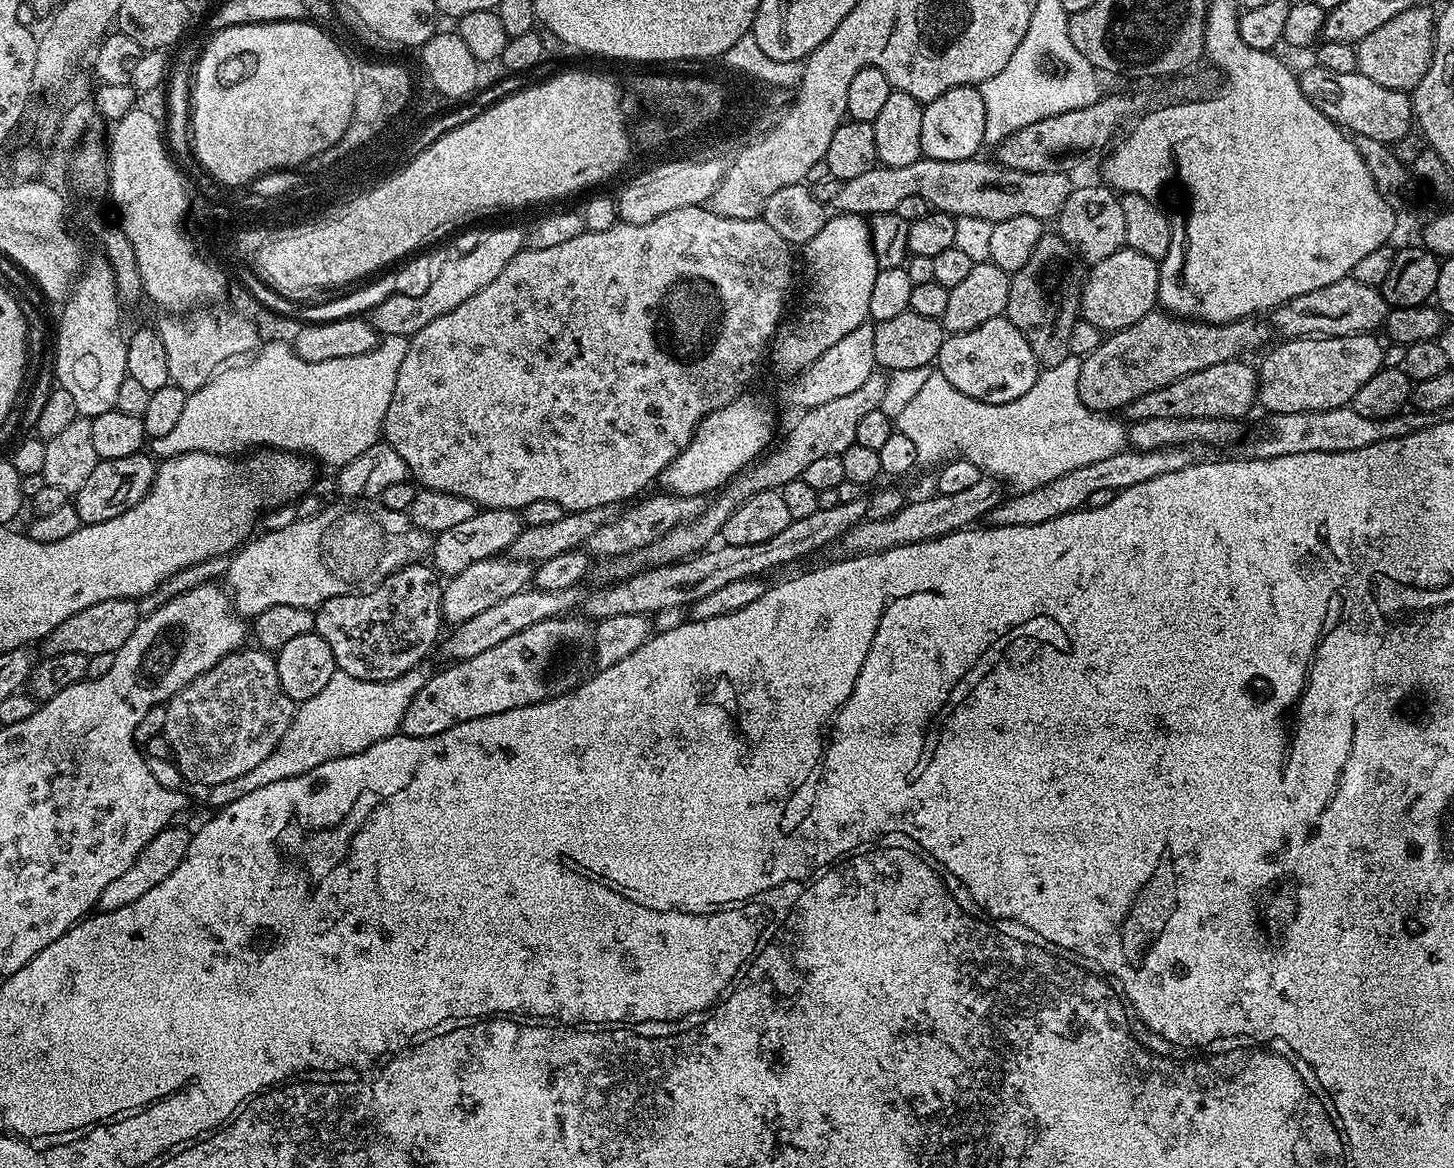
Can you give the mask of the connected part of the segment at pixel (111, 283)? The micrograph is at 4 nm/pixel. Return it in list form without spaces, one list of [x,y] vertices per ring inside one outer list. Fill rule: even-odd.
[[[98,258],[81,271],[62,307],[60,329],[54,332],[59,387],[74,394],[74,406],[81,417],[111,412],[116,407],[118,386],[128,374],[128,342],[126,332],[120,329],[122,303],[116,294],[114,270],[106,259]]]

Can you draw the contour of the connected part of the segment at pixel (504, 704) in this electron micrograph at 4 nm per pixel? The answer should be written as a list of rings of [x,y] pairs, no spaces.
[[[561,614],[546,622],[534,622],[534,626],[526,626],[526,630],[514,634],[514,638],[506,638],[506,642],[491,650],[485,650],[475,658],[449,663],[444,666],[448,668],[436,674],[434,672],[406,710],[403,735],[442,734],[442,730],[450,730],[450,726],[458,726],[474,718],[486,718],[490,714],[502,714],[502,710],[514,710],[543,700],[552,700],[555,696],[571,692],[577,684],[583,684],[594,668],[594,628],[583,615],[574,615],[576,614]]]

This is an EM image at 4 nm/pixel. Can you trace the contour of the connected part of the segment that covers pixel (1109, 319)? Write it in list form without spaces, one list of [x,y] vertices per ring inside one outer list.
[[[1120,248],[1110,254],[1110,258],[1102,258],[1087,269],[1086,279],[1080,289],[1083,319],[1094,322],[1094,326],[1098,326],[1105,334],[1117,332],[1126,326],[1134,326],[1138,318],[1157,307],[1159,277],[1160,265],[1157,261],[1133,248]]]

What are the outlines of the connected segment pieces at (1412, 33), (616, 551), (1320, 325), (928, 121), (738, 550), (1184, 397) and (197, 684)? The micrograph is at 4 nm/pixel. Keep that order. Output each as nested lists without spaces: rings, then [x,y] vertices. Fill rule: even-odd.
[[[1431,7],[1411,8],[1398,18],[1390,18],[1386,26],[1366,34],[1356,45],[1358,71],[1366,74],[1378,86],[1390,86],[1401,90],[1411,90],[1428,72],[1432,61],[1432,42],[1434,39],[1434,12]]]
[[[661,491],[660,496],[650,496],[639,499],[633,503],[629,512],[621,511],[610,522],[597,530],[590,539],[587,540],[586,548],[593,557],[607,558],[609,556],[621,556],[642,550],[658,538],[670,534],[678,526],[688,524],[691,520],[696,519],[704,513],[706,500],[704,496],[673,496],[671,492]],[[636,504],[636,505],[635,505]],[[596,555],[596,556],[595,556]]]
[[[1345,278],[1338,282],[1330,282],[1330,286],[1322,286],[1318,290],[1310,290],[1310,294],[1298,294],[1298,298],[1287,300],[1285,304],[1275,309],[1270,316],[1270,324],[1274,332],[1284,340],[1306,340],[1321,336],[1359,336],[1372,334],[1385,327],[1390,306],[1384,301],[1379,288],[1362,286],[1362,282]]]
[[[967,84],[954,90],[946,90],[938,98],[927,101],[923,105],[921,153],[929,160],[970,160],[977,155],[979,148],[985,147],[986,134],[986,102],[982,102],[979,87]]]
[[[861,498],[854,502],[841,502],[827,510],[819,508],[807,518],[792,520],[786,530],[767,542],[753,542],[747,546],[720,542],[705,548],[703,552],[697,552],[695,556],[689,556],[687,560],[649,567],[631,576],[629,580],[601,587],[604,588],[601,592],[589,591],[582,601],[583,615],[599,622],[614,618],[614,614],[642,613],[648,616],[652,612],[668,612],[671,608],[687,609],[694,602],[706,598],[706,594],[730,582],[738,582],[738,578],[763,577],[764,572],[770,572],[794,560],[802,560],[814,552],[822,551],[827,544],[835,545],[846,534],[846,530],[865,519],[867,504],[867,499]]]
[[[1237,358],[1226,362],[1218,362],[1218,366],[1206,366],[1206,370],[1198,370],[1195,374],[1186,374],[1186,378],[1178,378],[1178,382],[1170,382],[1170,386],[1166,386],[1162,390],[1150,390],[1150,394],[1142,394],[1142,398],[1138,398],[1133,404],[1128,405],[1126,415],[1129,416],[1129,421],[1132,422],[1145,420],[1146,418],[1226,418],[1227,420],[1240,420],[1244,418],[1244,415],[1252,406],[1255,407],[1259,395],[1259,373],[1253,365],[1251,367],[1246,361],[1247,359]]]
[[[245,646],[240,651],[232,652],[226,658],[219,660],[213,668],[206,670],[206,674],[194,677],[186,687],[178,690],[178,694],[174,694],[166,701],[166,726],[162,735],[170,742],[176,765],[180,768],[185,781],[189,785],[192,783],[211,786],[222,782],[230,782],[230,778],[238,778],[242,774],[254,770],[254,766],[258,766],[258,762],[265,760],[280,745],[280,740],[286,734],[286,730],[290,730],[290,722],[296,709],[297,705],[286,694],[286,690],[282,690],[282,682],[278,682],[278,666],[276,665],[275,655],[259,646]]]

